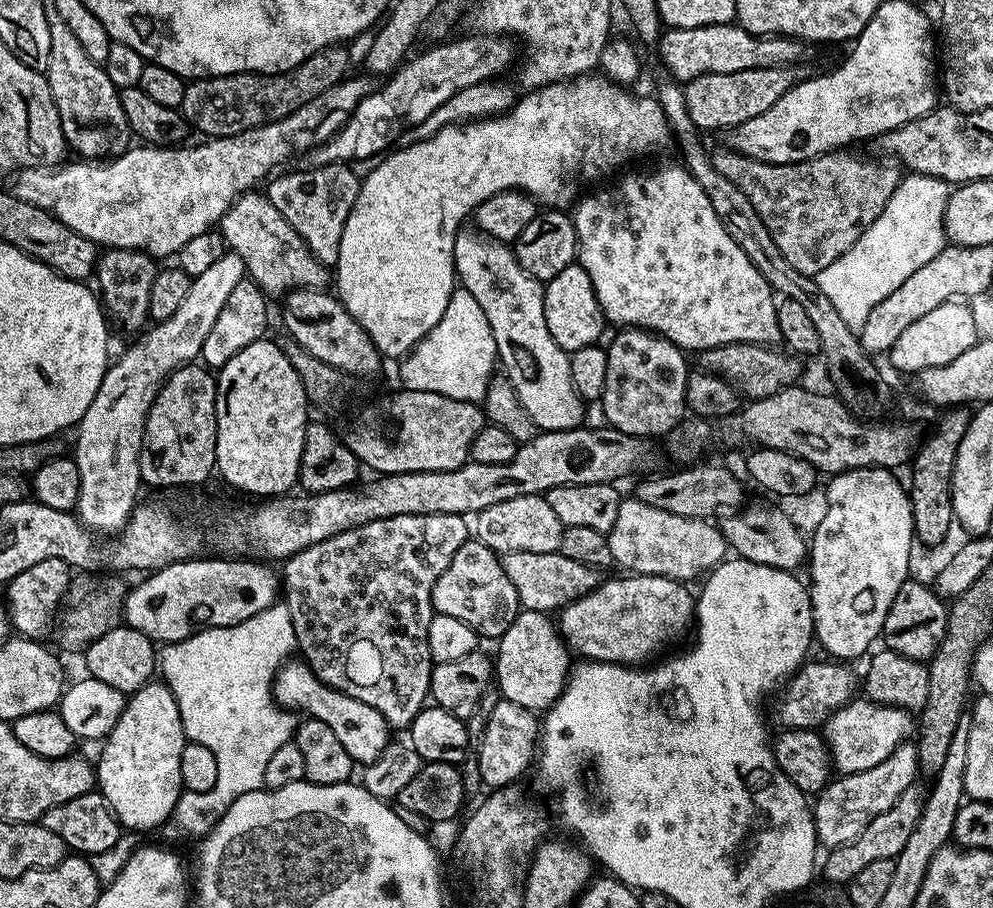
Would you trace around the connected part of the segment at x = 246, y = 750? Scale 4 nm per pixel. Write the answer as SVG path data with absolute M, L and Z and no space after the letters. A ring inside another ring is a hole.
M283 602L271 604L262 614L246 618L246 622L225 628L203 628L182 642L163 645L158 652L158 672L163 683L178 702L178 714L182 718L185 737L191 743L201 744L214 753L218 761L218 782L205 792L181 791L172 815L164 821L162 832L172 840L184 840L187 836L203 838L220 821L222 814L242 794L259 792L264 788L266 766L270 757L286 742L284 727L288 720L285 709L272 699L272 681L276 672L297 651L294 638L294 622L290 622L290 610Z

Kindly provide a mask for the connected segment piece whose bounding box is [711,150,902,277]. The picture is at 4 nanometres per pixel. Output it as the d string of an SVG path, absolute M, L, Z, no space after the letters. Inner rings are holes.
M731 150L713 151L711 158L714 169L746 194L790 266L804 275L816 277L854 246L863 231L882 214L890 196L900 184L902 168L899 163L887 164L889 161L884 158L871 160L852 151L856 150L827 152L825 156L816 156L813 160L803 160L797 164L771 164Z

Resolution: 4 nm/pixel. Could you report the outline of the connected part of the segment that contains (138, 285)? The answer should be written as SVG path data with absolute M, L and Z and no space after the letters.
M109 248L99 253L94 273L95 287L98 299L115 327L117 324L122 331L135 334L143 333L149 327L150 286L154 286L157 271L157 261L147 252Z

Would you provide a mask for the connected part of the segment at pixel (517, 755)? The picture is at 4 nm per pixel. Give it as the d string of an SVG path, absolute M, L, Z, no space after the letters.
M501 698L494 712L490 714L490 722L482 734L479 747L474 755L480 779L489 789L509 787L528 768L528 763L533 763L537 755L538 716L537 713L518 706L518 702L510 702Z

